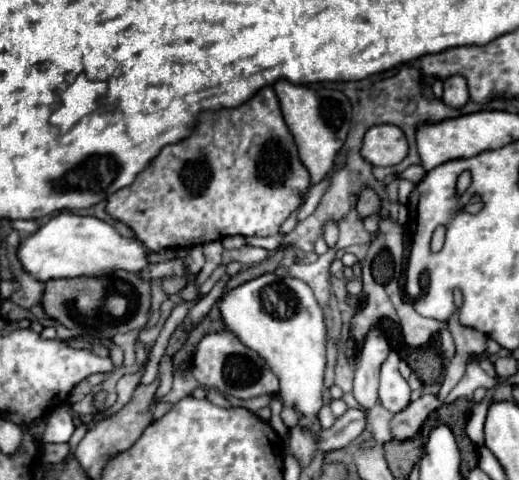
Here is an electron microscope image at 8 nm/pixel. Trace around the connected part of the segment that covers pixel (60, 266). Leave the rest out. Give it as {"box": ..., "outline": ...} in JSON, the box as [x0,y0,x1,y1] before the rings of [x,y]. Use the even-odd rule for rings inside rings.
{"box":[17,213,183,281],"outline":[[[59,213],[41,225],[33,235],[25,237],[17,249],[23,271],[37,281],[81,277],[81,275],[103,275],[113,269],[125,269],[131,273],[147,271],[151,277],[183,275],[183,259],[173,261],[147,261],[147,247],[141,241],[121,237],[109,223],[97,217],[81,217],[73,213]]]}

